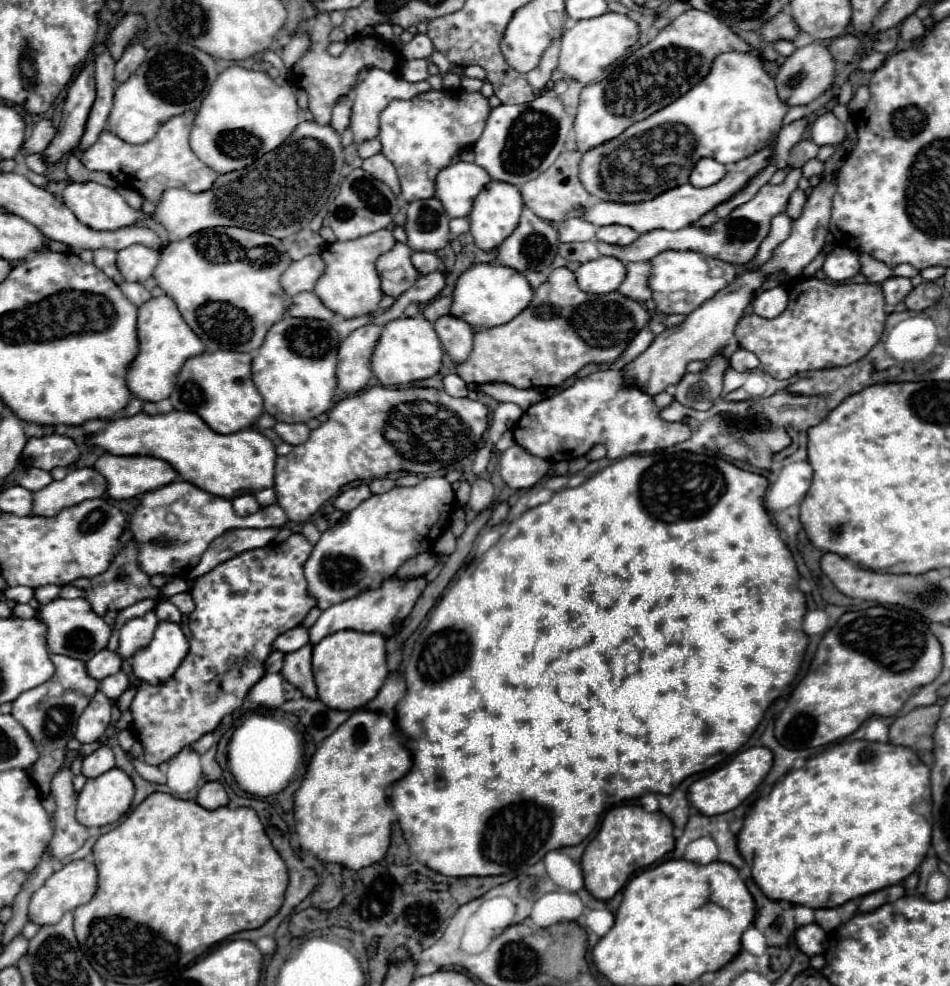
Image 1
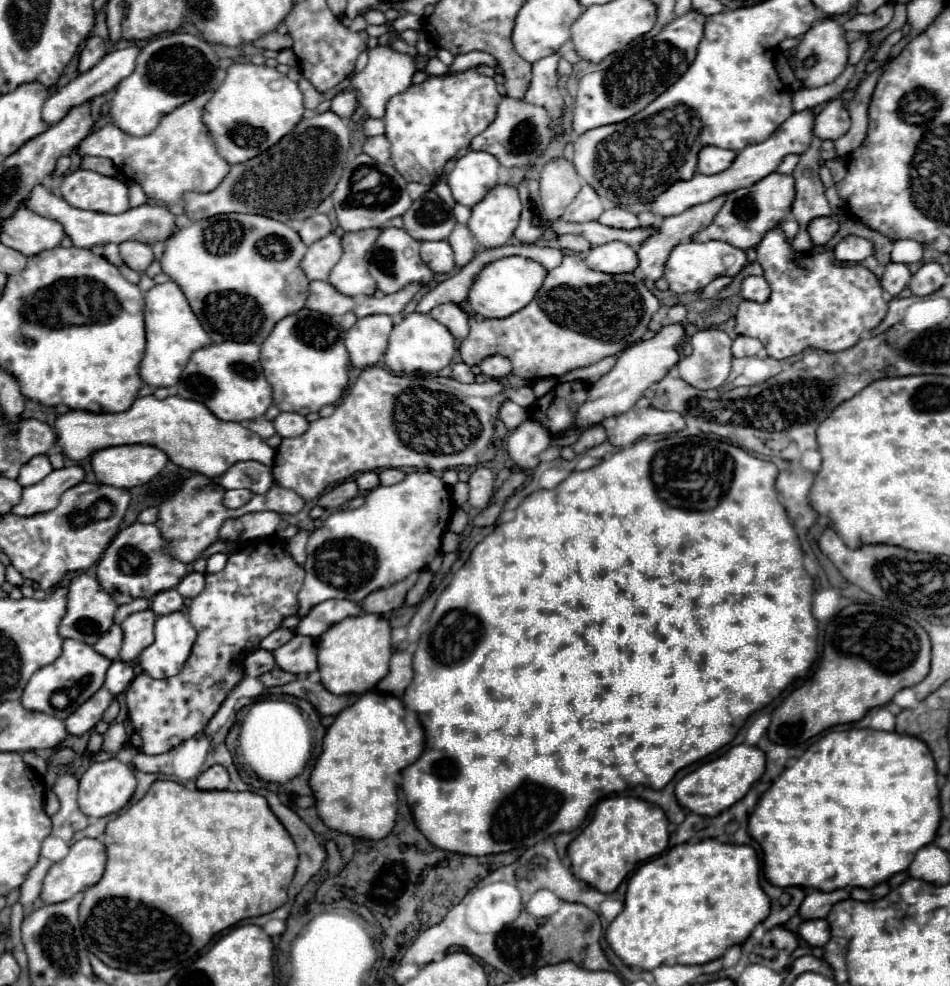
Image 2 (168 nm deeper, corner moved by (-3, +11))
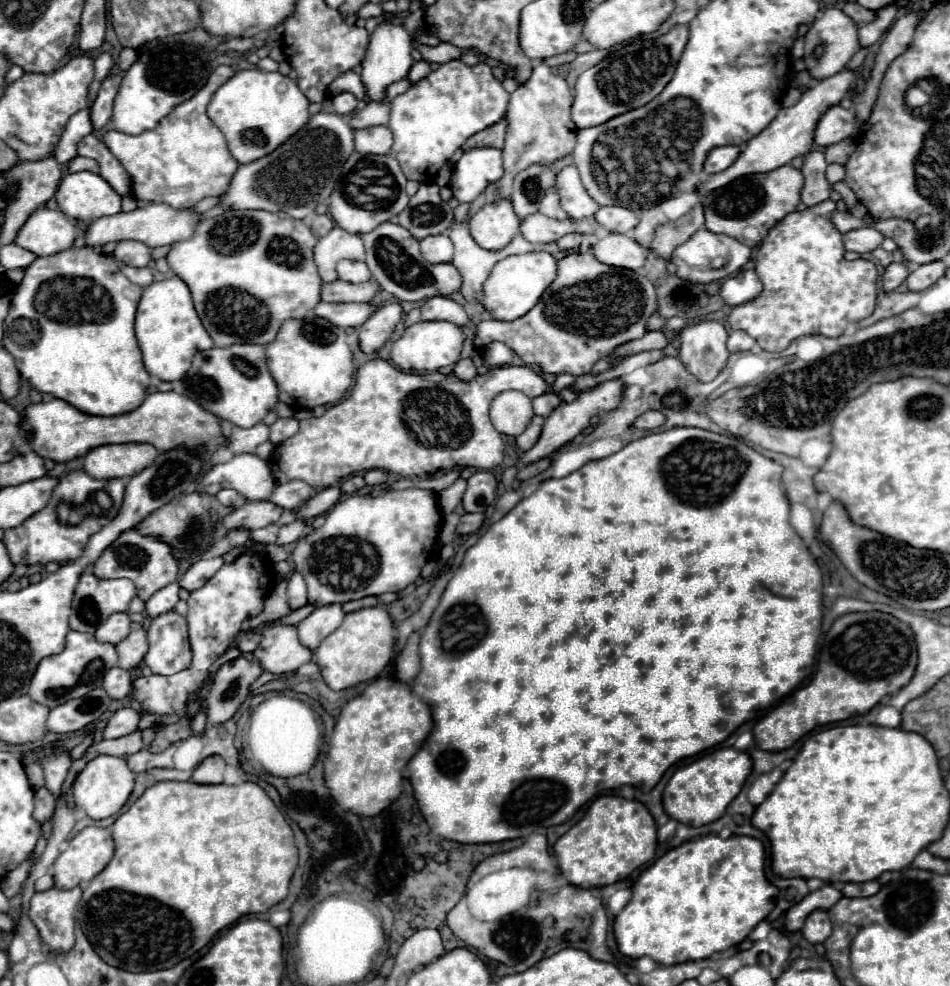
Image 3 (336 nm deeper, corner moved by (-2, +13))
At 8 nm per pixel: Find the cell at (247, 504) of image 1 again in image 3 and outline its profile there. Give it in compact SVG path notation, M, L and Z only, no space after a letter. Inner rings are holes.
M221 490L221 492L217 494L217 500L219 500L221 504L225 504L225 506L237 506L239 500L241 500L241 496L239 496L235 490Z

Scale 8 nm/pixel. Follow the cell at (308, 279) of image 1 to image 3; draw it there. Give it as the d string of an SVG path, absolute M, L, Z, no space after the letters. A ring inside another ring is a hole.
M335 226L325 238L319 238L315 246L315 264L323 282L335 280L335 266L343 258L365 260L365 248L359 234L349 234Z

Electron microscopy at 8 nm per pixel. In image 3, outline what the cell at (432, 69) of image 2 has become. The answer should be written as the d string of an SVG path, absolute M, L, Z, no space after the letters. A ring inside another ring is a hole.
M421 60L421 62L415 62L415 64L411 66L407 78L409 78L411 84L415 84L415 82L419 82L421 78L425 78L429 72L431 72L431 66L429 66L425 60Z

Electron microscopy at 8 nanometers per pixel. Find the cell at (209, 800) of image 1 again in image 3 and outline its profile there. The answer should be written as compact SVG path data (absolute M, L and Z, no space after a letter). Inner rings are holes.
M221 756L205 758L193 772L191 782L197 784L221 784L225 772L225 760Z

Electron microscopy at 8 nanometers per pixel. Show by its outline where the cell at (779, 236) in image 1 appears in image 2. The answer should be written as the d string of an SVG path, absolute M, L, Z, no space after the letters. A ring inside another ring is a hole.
M780 226L768 230L768 234L758 244L758 262L764 268L764 278L768 280L772 294L768 302L762 302L762 304L752 300L740 302L738 314L736 314L736 334L758 338L764 344L768 356L776 360L790 358L794 354L804 352L806 348L824 350L824 352L848 350L860 342L864 332L874 330L888 314L888 304L882 298L882 286L868 268L836 266L828 262L828 252L822 252L816 256L792 252Z

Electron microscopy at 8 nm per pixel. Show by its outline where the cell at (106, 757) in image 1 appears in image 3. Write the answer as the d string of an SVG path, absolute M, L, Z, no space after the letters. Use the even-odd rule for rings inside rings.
M133 708L117 710L111 716L111 720L107 722L103 738L121 738L121 736L127 736L127 734L135 732L137 726L139 726L139 718L141 718L141 714Z

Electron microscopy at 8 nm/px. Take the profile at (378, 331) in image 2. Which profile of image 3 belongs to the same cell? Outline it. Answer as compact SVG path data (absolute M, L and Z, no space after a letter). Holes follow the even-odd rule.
M399 302L379 306L369 316L369 320L363 326L359 326L359 330L357 330L361 350L371 354L371 352L377 352L381 346L385 346L385 342L389 340L389 336L395 330L395 326L399 324L401 314L403 314L403 308Z

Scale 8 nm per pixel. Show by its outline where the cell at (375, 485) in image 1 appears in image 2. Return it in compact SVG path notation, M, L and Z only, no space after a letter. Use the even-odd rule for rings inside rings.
M364 472L364 474L360 474L356 478L356 482L358 482L360 492L368 492L368 490L372 490L372 488L376 488L380 484L380 478L378 478L376 472Z

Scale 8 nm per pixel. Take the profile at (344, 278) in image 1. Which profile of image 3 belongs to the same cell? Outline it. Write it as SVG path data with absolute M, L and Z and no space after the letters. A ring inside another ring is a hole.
M341 260L337 264L337 274L339 274L339 280L353 282L353 284L361 284L361 282L371 280L371 272L369 272L369 268L367 268L365 262Z

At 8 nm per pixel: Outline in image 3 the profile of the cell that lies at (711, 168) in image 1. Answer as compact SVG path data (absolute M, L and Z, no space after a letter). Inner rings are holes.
M719 146L719 148L713 148L711 154L705 160L705 172L707 174L723 172L725 168L729 168L737 160L739 152L741 152L739 146Z

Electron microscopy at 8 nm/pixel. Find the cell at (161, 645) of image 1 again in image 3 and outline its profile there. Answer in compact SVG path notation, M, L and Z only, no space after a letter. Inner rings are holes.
M165 612L151 620L147 630L149 652L145 664L153 674L175 674L191 666L191 648L187 638L187 622L177 612Z

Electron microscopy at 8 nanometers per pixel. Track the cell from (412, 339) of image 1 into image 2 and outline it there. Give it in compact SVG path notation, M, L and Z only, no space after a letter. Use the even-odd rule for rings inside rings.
M412 312L402 318L392 328L390 342L384 354L384 364L396 372L396 374L412 374L412 372L438 372L444 366L452 362L452 356L456 352L456 340L448 332L446 326L436 322L430 314L420 314Z

